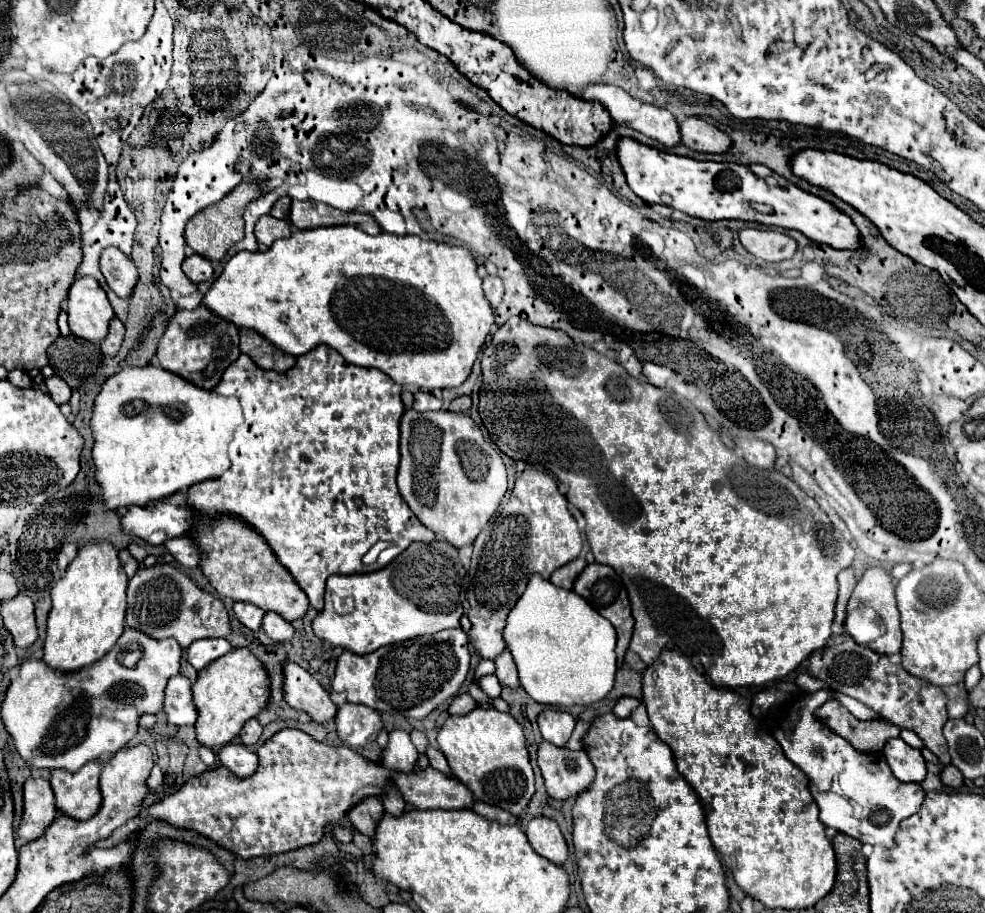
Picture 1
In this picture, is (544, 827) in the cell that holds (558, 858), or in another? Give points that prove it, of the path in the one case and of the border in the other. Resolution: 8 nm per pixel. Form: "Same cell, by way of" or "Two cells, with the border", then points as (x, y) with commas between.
Same cell, by way of (551, 846)

